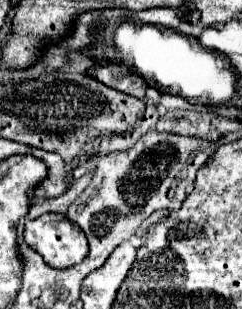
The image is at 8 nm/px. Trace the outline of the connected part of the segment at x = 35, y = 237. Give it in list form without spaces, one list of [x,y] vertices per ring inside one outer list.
[[[42,214],[26,222],[24,242],[36,250],[50,268],[70,268],[80,264],[88,254],[88,240],[78,224],[64,214]]]

